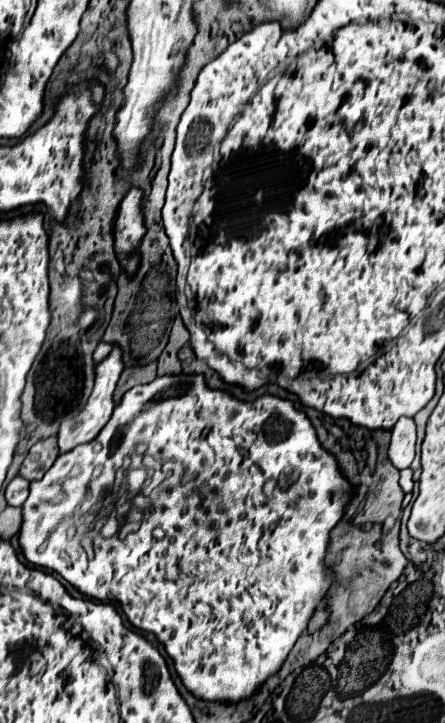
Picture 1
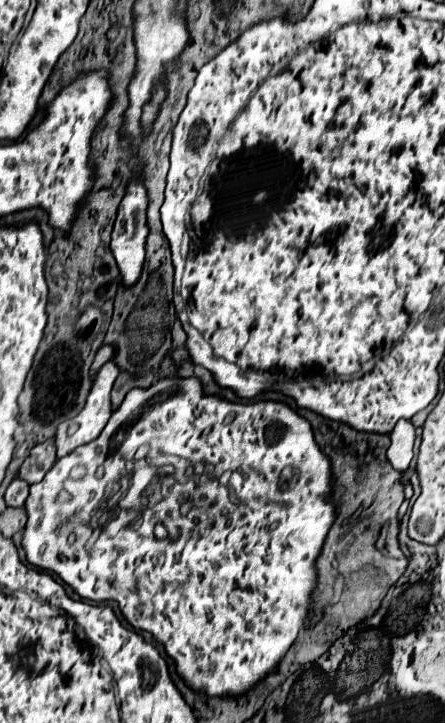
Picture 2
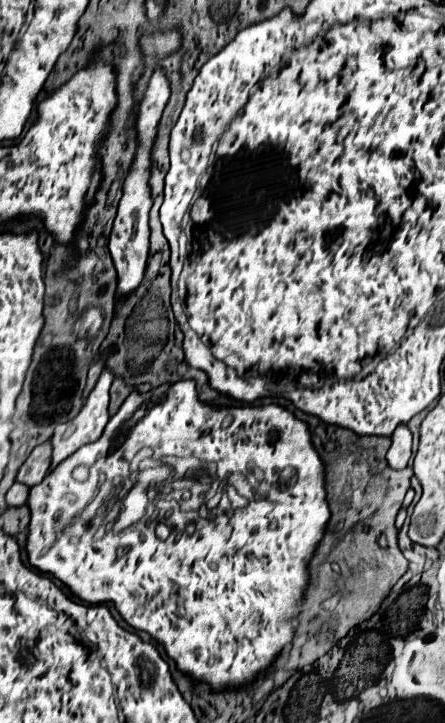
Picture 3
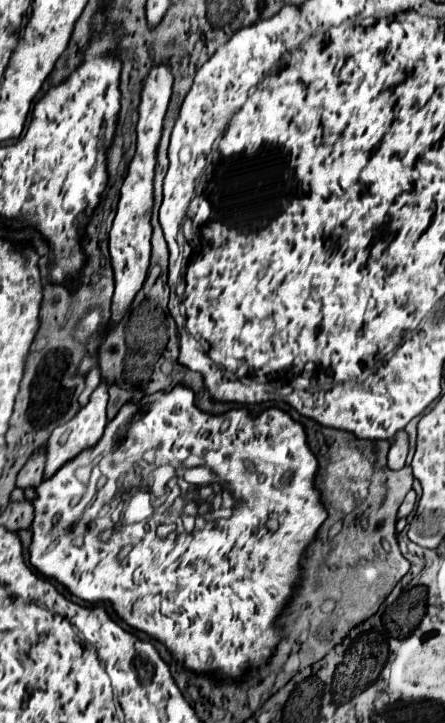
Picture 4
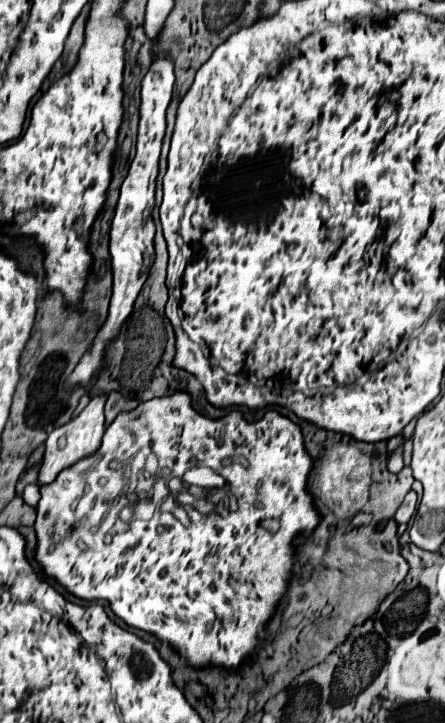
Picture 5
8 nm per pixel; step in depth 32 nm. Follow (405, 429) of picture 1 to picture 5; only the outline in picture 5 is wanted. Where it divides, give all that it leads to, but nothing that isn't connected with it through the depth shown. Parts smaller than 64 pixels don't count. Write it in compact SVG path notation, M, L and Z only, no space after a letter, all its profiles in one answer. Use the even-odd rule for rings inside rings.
M398 446L390 456L388 456L388 470L390 472L400 472L404 468L404 448Z

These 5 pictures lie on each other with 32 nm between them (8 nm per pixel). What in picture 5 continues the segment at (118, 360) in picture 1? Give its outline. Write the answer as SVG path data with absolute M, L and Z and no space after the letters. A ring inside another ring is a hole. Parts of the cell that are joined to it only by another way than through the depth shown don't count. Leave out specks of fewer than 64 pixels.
M106 394L92 396L90 404L76 418L72 418L70 422L52 430L52 434L46 440L44 462L42 462L42 468L40 468L40 484L52 482L60 470L68 468L68 464L74 464L82 456L96 452L96 448L100 446L102 434L104 434L104 404L106 404Z

